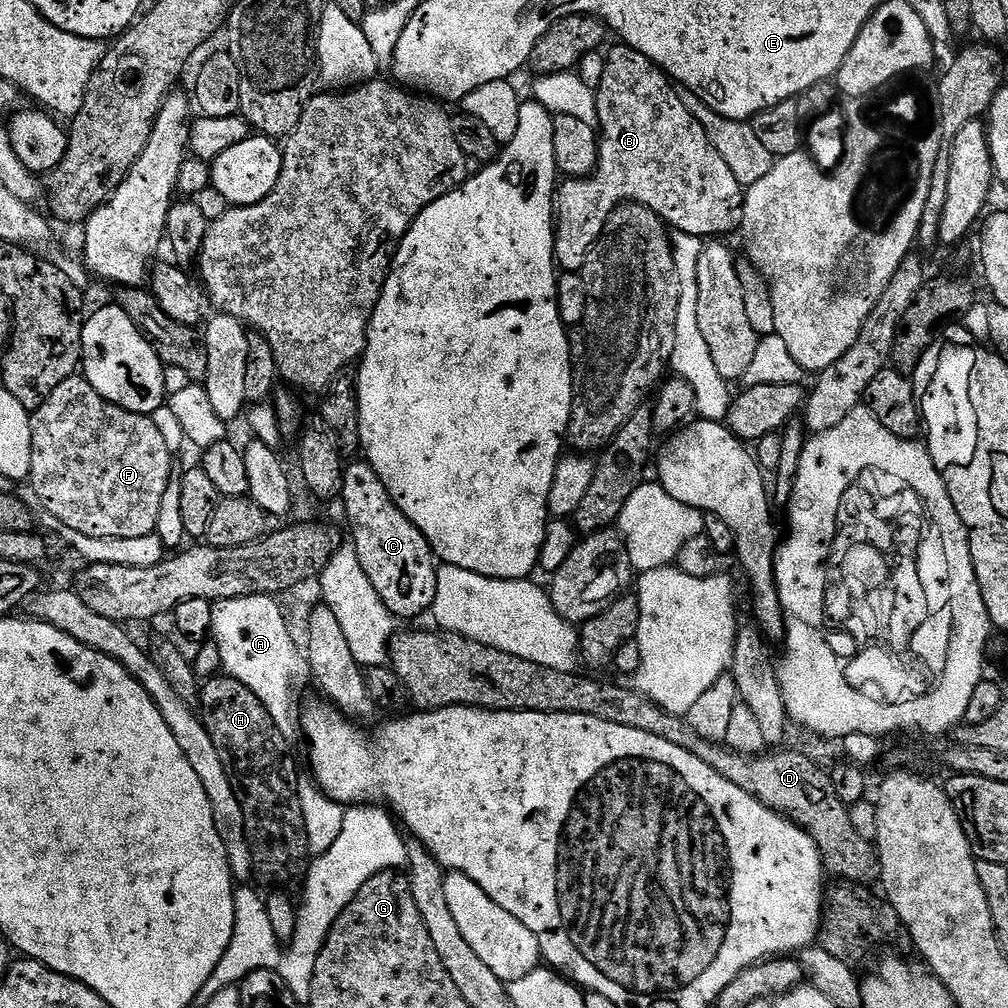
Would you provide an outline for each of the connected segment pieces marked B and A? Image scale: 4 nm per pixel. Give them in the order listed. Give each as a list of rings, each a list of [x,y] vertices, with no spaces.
[[[617,43],[617,48],[607,49],[602,70],[602,82],[596,88],[598,110],[598,139],[600,153],[596,168],[589,176],[568,178],[559,185],[554,197],[554,231],[556,234],[556,262],[565,272],[580,272],[588,252],[604,233],[610,214],[625,202],[644,204],[668,225],[669,229],[701,238],[724,238],[727,232],[735,233],[742,222],[745,189],[714,150],[706,130],[682,106],[673,81],[657,64],[650,62],[629,44]]]
[[[243,596],[215,601],[210,640],[218,646],[223,671],[238,678],[246,690],[254,690],[276,723],[277,730],[292,738],[302,724],[300,691],[304,683],[309,683],[310,673],[305,653],[296,649],[296,640],[288,629],[280,602],[274,596]]]

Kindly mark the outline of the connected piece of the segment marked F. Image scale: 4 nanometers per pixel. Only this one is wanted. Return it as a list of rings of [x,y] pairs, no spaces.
[[[77,374],[66,378],[46,402],[42,402],[40,408],[31,413],[32,436],[33,436],[33,458],[30,460],[30,472],[28,480],[34,493],[41,500],[41,509],[49,511],[54,518],[58,518],[62,525],[70,527],[71,530],[78,530],[79,533],[90,535],[91,538],[141,538],[142,535],[155,533],[158,526],[158,509],[162,506],[162,498],[166,495],[166,486],[174,479],[172,472],[172,460],[174,453],[166,450],[166,442],[162,439],[162,433],[154,426],[151,416],[143,416],[130,410],[122,410],[122,406],[114,406],[90,382],[84,379],[83,375]]]

